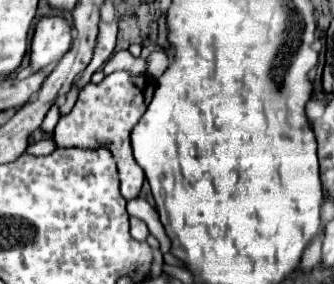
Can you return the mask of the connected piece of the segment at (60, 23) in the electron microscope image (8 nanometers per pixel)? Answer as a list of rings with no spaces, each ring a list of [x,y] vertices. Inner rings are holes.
[[[48,16],[42,18],[36,26],[32,46],[30,46],[30,68],[32,72],[40,72],[58,60],[70,50],[72,46],[72,28],[66,18],[62,16]]]

